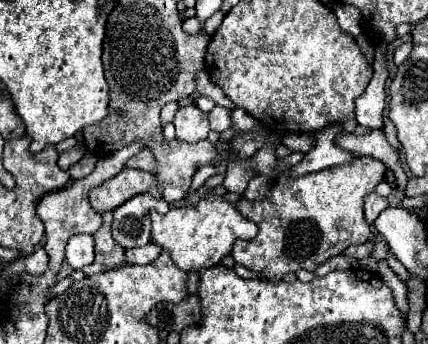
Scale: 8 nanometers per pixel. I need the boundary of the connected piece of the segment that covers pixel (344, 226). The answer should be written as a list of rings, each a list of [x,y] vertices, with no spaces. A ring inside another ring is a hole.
[[[360,157],[356,163],[344,167],[330,167],[316,173],[306,173],[287,182],[275,181],[268,197],[260,203],[242,203],[236,201],[236,209],[252,219],[258,225],[258,235],[252,241],[236,241],[232,249],[232,257],[236,263],[248,267],[270,283],[280,283],[282,275],[294,273],[298,269],[314,271],[318,265],[328,261],[330,257],[346,251],[350,245],[360,245],[370,237],[370,225],[364,221],[364,195],[374,191],[374,187],[384,179],[386,165],[374,157]]]

